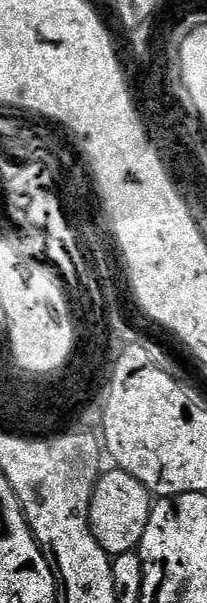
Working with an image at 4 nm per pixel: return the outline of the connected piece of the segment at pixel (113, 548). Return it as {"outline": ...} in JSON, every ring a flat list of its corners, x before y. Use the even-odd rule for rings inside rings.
{"outline":[[120,470,102,471,97,477,97,485,89,503,89,528,93,539,110,557,122,556,128,552,137,552,141,539,147,530,151,493,131,474]]}

